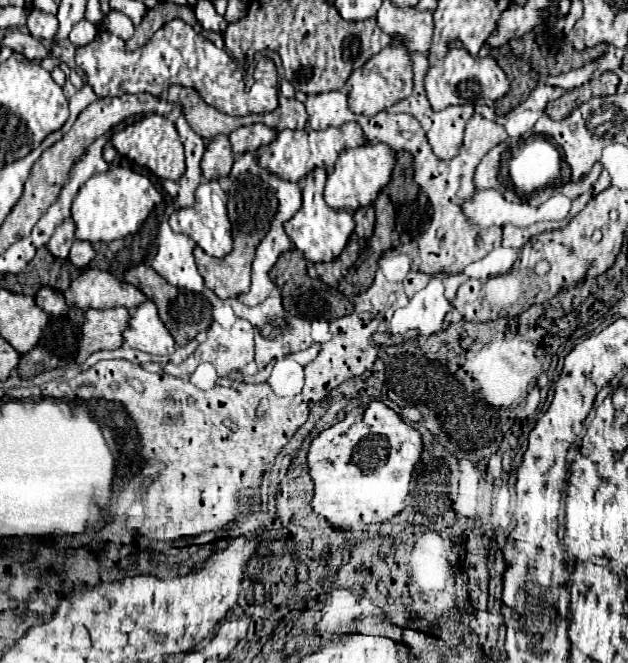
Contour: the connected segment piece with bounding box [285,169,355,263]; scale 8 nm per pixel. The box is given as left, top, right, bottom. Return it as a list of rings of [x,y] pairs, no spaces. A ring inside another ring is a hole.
[[[313,169],[305,177],[305,185],[303,185],[303,205],[285,223],[285,233],[289,235],[289,239],[293,241],[293,245],[305,255],[307,261],[313,261],[313,263],[317,263],[317,261],[333,261],[335,257],[339,257],[339,253],[347,245],[349,235],[355,229],[355,221],[353,221],[351,213],[347,213],[345,209],[331,209],[323,201],[325,177],[327,177],[327,173],[323,169]]]

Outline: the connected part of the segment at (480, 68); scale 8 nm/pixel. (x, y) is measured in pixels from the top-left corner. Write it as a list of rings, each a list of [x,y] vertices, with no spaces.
[[[451,49],[443,61],[437,61],[429,67],[425,75],[425,93],[435,111],[441,111],[451,105],[475,103],[475,101],[495,101],[509,91],[509,81],[501,67],[491,59],[479,59],[469,55],[465,49]]]

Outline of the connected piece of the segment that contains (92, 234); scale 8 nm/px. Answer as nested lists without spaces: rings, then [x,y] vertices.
[[[111,167],[105,173],[91,177],[75,195],[71,205],[71,217],[75,221],[75,237],[89,243],[111,243],[139,231],[155,203],[161,201],[153,183],[125,167]]]

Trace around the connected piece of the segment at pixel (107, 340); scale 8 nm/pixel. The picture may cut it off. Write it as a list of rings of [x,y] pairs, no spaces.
[[[125,307],[89,309],[83,323],[83,339],[79,345],[77,363],[81,365],[91,353],[99,349],[117,349],[123,343],[123,329],[127,327],[129,311]]]

